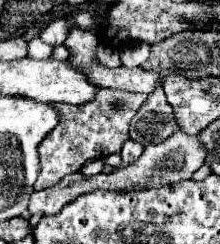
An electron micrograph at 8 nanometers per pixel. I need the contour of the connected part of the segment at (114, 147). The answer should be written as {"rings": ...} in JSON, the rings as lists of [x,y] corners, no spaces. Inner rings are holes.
{"rings":[[[99,88],[95,98],[85,104],[53,104],[59,114],[59,124],[39,146],[41,156],[41,174],[35,182],[35,190],[45,190],[57,184],[67,174],[79,172],[83,162],[119,154],[125,140],[129,140],[129,122],[147,100],[145,94]]]}

